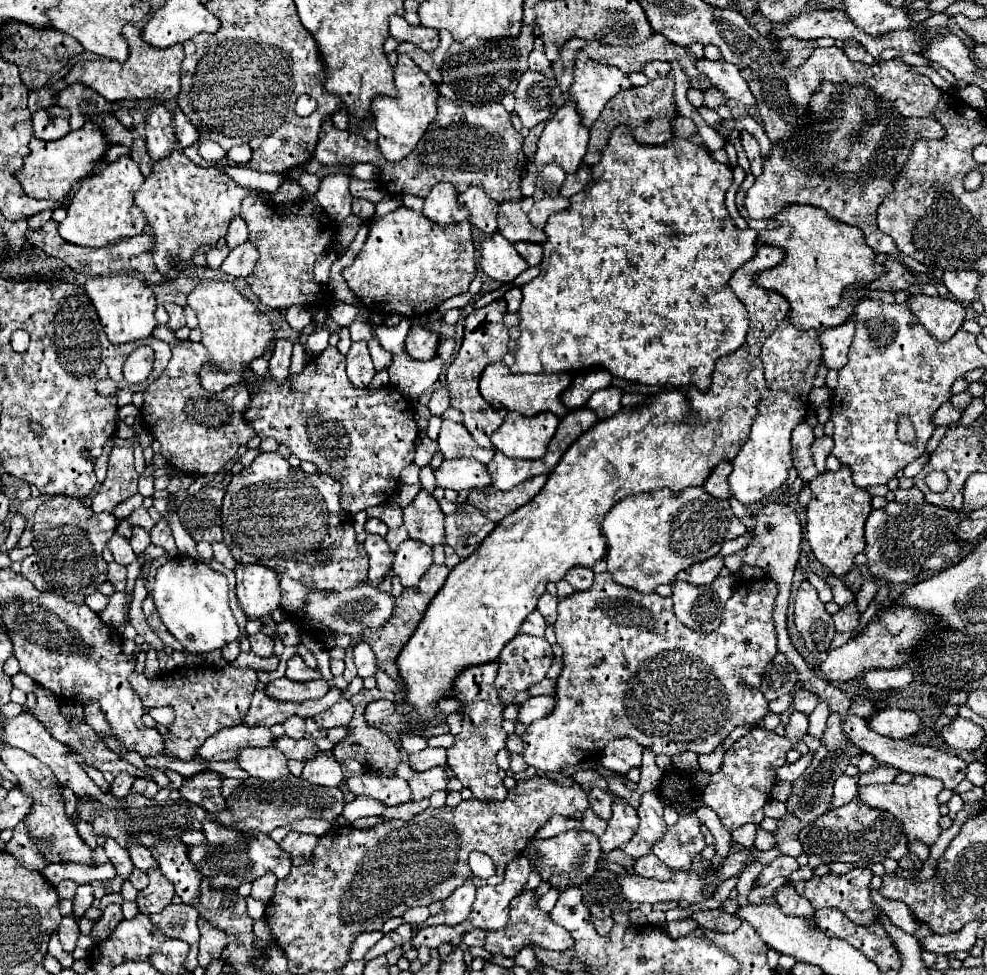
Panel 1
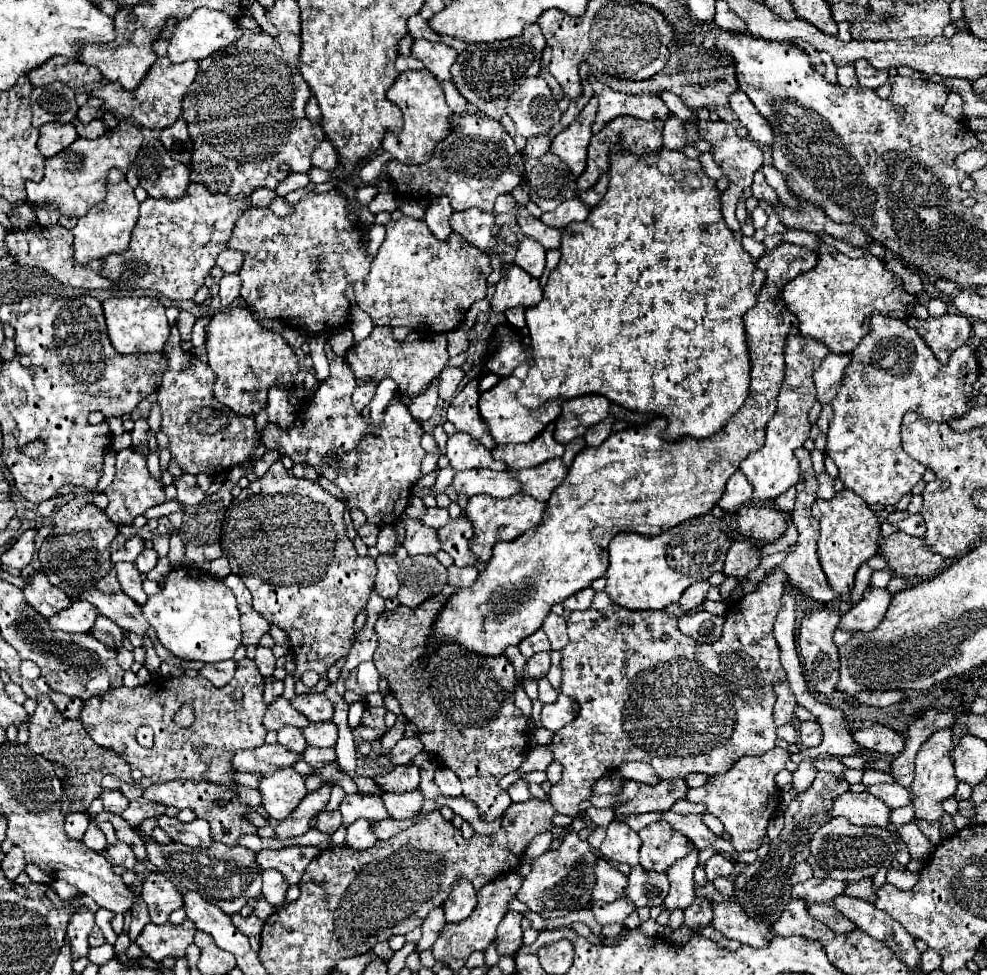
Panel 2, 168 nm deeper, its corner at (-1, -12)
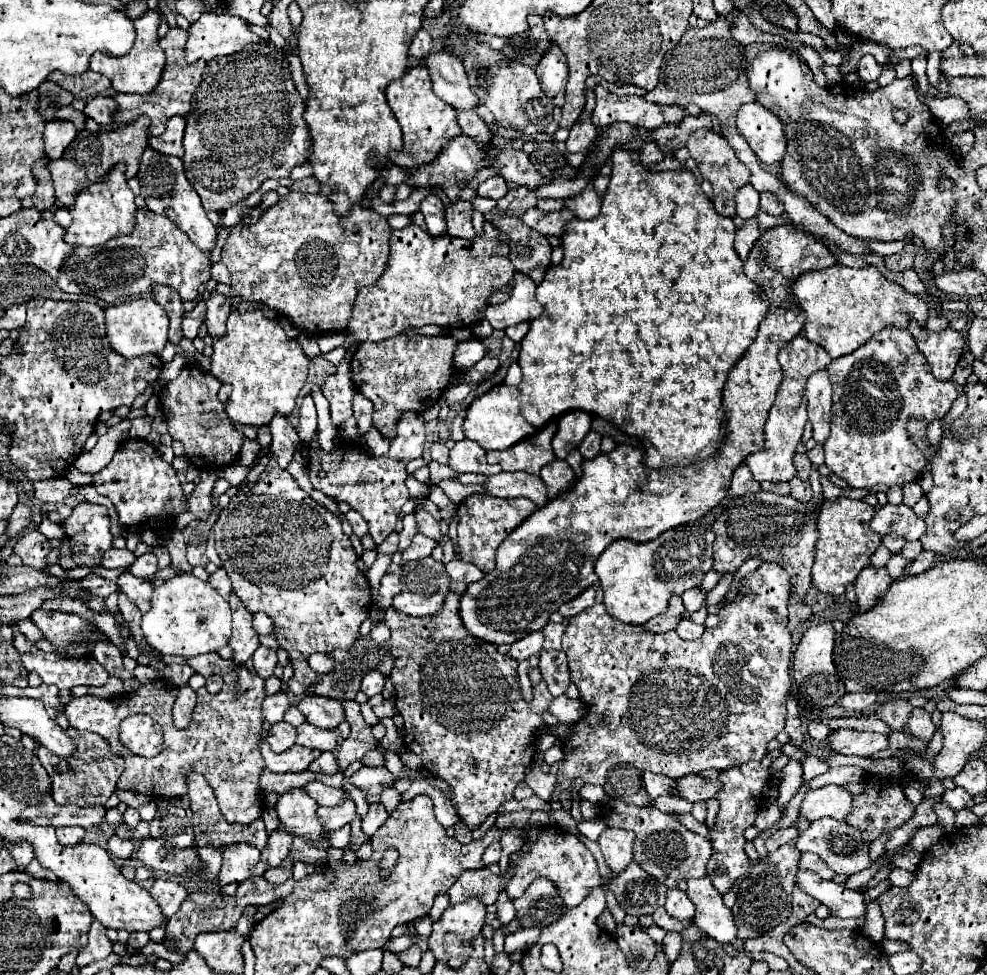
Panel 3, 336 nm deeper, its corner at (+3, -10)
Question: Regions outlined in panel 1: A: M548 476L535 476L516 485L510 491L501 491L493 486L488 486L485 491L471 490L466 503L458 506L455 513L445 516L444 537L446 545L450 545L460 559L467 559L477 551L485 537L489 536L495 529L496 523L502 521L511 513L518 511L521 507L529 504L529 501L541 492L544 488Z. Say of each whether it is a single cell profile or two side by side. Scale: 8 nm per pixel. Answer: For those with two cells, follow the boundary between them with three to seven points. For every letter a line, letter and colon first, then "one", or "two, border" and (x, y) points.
A: two, border (466, 503), (468, 502), (480, 510), (495, 524)

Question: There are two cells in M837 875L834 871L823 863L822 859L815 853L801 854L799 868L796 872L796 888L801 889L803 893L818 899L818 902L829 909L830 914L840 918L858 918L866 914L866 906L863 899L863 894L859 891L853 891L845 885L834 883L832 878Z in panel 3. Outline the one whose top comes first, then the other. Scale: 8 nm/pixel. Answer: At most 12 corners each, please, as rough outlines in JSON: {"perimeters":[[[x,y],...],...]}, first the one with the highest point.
{"perimeters":[[[815,853],[801,854],[800,869],[814,871],[822,879],[832,880],[830,870]],[[814,871],[796,872],[796,888],[830,914],[866,914],[863,894]]]}

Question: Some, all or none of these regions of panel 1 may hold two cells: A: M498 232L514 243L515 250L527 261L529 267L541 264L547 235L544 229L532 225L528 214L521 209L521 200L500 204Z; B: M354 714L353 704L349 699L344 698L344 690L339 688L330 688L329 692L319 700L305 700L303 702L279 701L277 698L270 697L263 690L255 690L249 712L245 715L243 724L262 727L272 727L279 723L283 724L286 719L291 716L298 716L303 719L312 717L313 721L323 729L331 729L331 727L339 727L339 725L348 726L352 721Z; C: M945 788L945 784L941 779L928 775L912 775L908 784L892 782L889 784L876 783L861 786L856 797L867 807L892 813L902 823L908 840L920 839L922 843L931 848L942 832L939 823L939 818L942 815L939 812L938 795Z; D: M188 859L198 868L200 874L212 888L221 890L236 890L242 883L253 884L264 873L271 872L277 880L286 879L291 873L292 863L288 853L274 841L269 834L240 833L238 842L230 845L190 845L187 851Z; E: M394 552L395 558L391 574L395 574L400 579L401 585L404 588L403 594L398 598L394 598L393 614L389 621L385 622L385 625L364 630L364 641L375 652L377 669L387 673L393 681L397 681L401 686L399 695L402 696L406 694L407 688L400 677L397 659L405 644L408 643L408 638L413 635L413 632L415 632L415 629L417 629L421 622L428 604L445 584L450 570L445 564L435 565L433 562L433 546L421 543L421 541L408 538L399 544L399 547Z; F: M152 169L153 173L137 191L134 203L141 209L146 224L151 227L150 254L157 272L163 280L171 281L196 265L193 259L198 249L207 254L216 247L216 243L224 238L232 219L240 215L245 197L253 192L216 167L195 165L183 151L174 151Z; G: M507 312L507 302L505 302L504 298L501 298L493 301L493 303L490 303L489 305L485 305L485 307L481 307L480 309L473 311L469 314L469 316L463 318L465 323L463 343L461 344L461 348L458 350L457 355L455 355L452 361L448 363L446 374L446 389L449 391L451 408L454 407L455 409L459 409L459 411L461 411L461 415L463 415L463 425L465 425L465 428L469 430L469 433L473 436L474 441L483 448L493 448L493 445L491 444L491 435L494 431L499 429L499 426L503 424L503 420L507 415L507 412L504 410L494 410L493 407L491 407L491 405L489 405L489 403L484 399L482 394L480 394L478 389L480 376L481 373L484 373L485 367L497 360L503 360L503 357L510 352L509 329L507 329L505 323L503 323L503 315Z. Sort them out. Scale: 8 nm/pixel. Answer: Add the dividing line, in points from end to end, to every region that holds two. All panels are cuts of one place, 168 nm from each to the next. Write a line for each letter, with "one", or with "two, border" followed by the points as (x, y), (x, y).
A: two, border (514, 244), (518, 240), (528, 240), (542, 244)
B: two, border (344, 698), (337, 700), (312, 718)
C: one
D: one
E: two, border (434, 564), (416, 585), (404, 588)
F: one
G: one

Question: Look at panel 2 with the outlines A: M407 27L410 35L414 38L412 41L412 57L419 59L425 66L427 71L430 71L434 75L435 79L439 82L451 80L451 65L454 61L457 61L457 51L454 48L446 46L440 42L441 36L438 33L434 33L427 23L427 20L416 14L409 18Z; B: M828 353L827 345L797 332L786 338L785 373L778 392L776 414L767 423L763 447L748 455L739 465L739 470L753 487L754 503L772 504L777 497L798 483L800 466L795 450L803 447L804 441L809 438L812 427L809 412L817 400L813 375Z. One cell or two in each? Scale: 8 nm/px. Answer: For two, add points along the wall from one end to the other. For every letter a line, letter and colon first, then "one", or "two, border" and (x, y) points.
A: two, border (414, 38), (426, 38), (439, 42)
B: one

